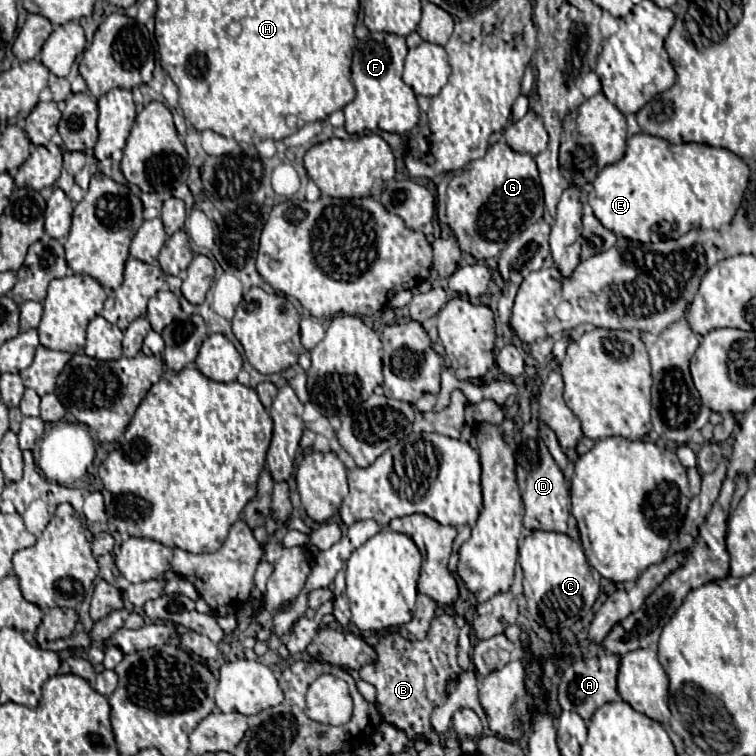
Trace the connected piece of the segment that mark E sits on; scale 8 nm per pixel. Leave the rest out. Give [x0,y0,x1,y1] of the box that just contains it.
[588,132,750,244]

